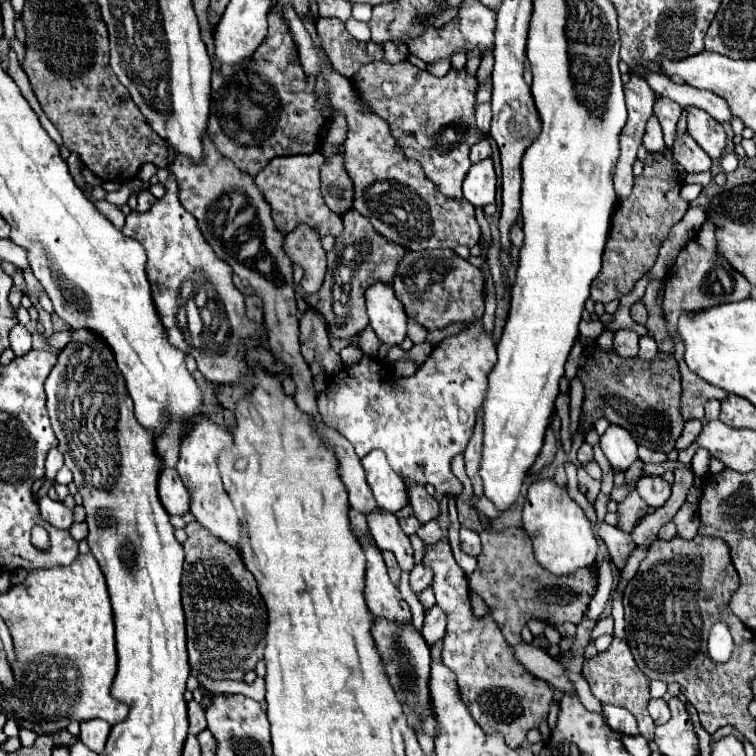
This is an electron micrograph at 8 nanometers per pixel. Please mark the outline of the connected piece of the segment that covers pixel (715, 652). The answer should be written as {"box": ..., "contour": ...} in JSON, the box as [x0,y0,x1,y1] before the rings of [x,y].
{"box":[709,623,733,663],"contour":[[[715,623],[709,635],[709,657],[717,663],[725,663],[731,657],[733,639],[725,623]]]}

